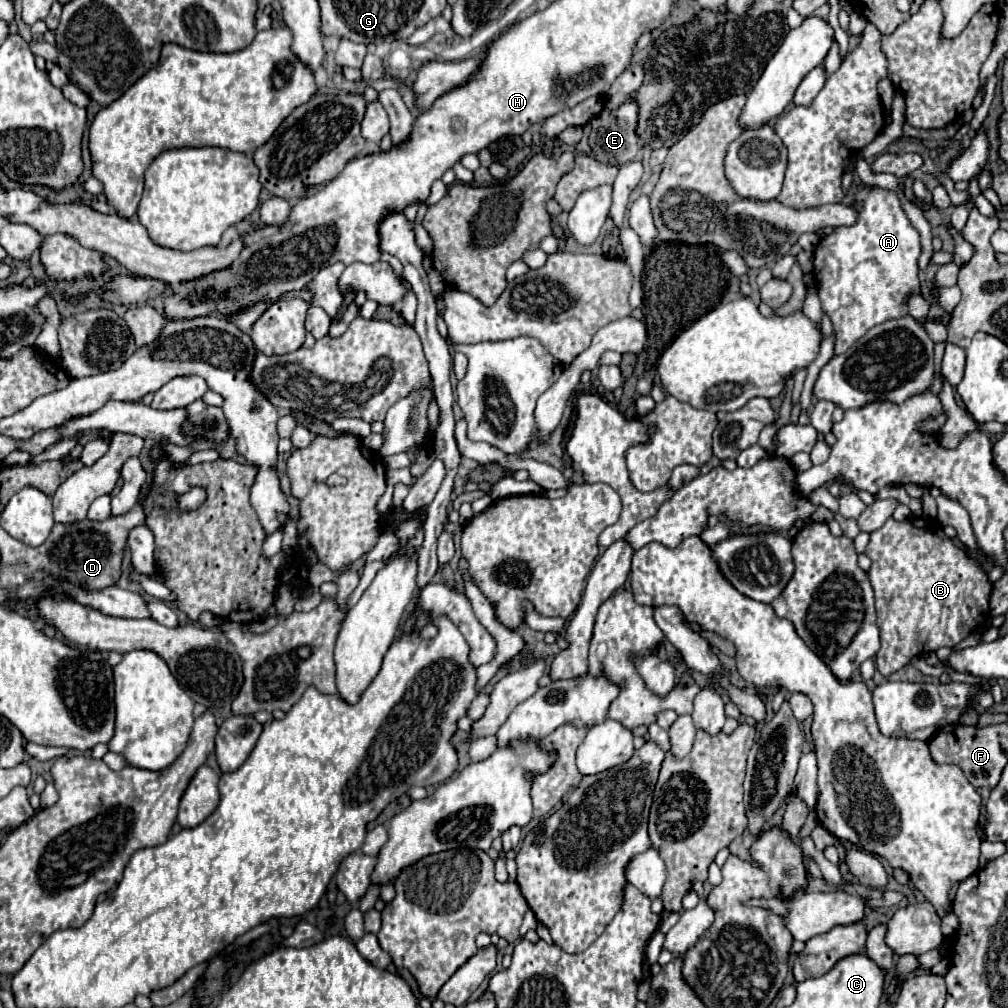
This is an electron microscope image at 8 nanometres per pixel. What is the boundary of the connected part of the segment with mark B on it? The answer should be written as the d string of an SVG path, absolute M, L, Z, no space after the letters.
M889 518L879 530L869 534L865 554L873 566L869 570L869 582L875 590L877 626L881 632L881 648L877 652L877 668L883 676L889 676L911 662L913 656L925 656L941 646L953 648L973 630L977 630L989 618L991 582L979 560L967 550L959 548L933 518L907 518L897 522Z

